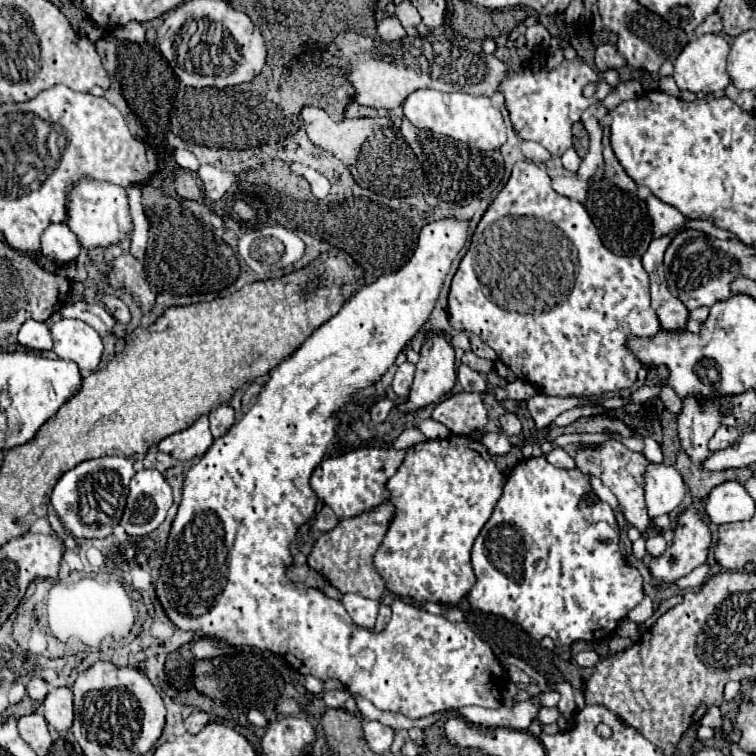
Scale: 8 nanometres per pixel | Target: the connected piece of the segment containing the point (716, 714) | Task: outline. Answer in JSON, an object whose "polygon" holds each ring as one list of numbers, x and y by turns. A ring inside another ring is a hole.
{"polygon":[[711,706,711,708,707,710,707,714,701,718,701,724,703,724,703,726,711,726,715,732,721,732,721,734,723,734,721,722,723,722,723,716,721,716,721,712,719,712,717,706]]}

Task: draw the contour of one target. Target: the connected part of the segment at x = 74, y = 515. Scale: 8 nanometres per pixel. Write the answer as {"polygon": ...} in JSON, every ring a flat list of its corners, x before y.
{"polygon":[[105,456,85,460,59,478,51,492,51,504,75,538,107,538,113,532,113,526,121,522,127,500,127,484,133,476,135,468,131,458]]}

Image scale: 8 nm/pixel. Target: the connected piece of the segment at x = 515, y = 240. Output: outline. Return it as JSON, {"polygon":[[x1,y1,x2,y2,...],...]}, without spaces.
{"polygon":[[521,160,513,166,513,172,511,172,507,184,493,198,487,212,479,220,475,234,471,238,471,246,469,246,467,254,463,256,463,260,451,280,451,290,449,290,449,298,447,298,447,314,449,314,449,324,455,330,473,332,473,334,481,336,481,340,485,340,485,344,489,344,497,352,499,360,505,366,509,366,519,380,541,386,543,394,547,394,547,396,591,396,591,394,603,394,603,392,629,388,637,380,641,362,625,348,625,340,629,336,645,336,645,338,653,336,653,334,657,334,657,330,661,326,655,310,651,308,649,274,645,272,641,258,639,256,615,256,611,250,607,250,601,244,597,228,593,226,583,204,557,194,551,188,551,178,547,176,547,172,527,160]]}

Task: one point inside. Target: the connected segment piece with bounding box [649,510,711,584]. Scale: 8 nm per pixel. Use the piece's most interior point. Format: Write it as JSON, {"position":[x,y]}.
{"position":[691,539]}

